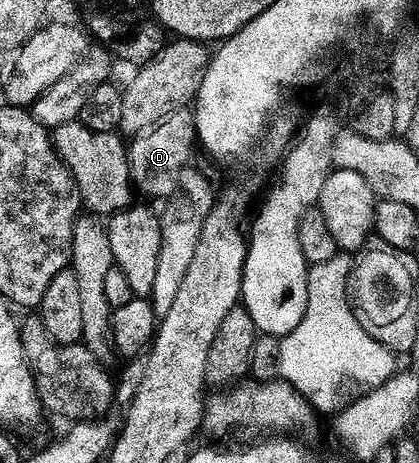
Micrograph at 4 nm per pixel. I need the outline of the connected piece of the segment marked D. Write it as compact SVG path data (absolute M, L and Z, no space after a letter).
M189 111L174 113L157 128L142 133L128 150L134 186L149 197L173 197L183 185L181 176L193 157L193 148L196 150L198 145L197 118Z

